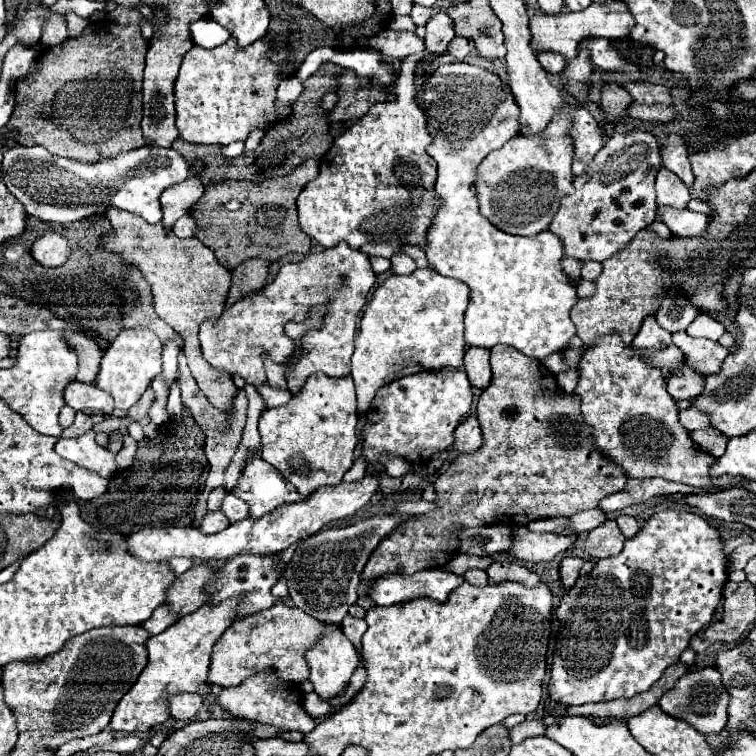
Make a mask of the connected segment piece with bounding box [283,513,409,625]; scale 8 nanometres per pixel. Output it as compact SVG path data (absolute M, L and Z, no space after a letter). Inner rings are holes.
M375 515L343 529L323 529L309 539L299 541L293 559L287 563L283 577L289 587L289 595L295 607L307 611L319 621L341 625L347 609L357 601L359 575L385 535L389 535L409 515Z

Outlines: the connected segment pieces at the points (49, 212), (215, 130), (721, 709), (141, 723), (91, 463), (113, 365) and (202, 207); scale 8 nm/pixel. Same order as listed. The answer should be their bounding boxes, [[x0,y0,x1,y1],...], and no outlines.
[[1,145,189,223],[173,37,287,145],[659,667,729,735],[109,601,235,733],[55,431,117,477],[95,327,163,409],[189,159,319,269]]

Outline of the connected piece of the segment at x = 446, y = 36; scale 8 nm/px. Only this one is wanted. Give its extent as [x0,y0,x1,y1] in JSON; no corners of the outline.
[425,11,455,55]

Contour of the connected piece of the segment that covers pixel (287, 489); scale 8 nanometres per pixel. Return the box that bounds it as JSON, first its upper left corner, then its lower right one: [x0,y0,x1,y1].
[231,453,305,519]

